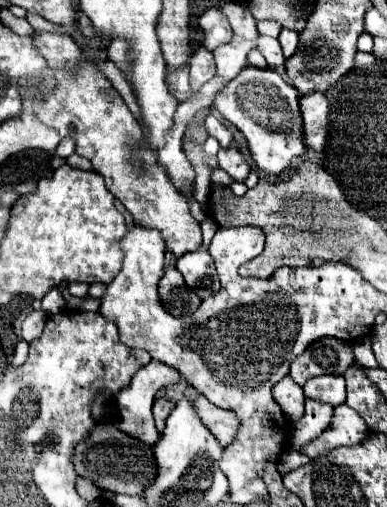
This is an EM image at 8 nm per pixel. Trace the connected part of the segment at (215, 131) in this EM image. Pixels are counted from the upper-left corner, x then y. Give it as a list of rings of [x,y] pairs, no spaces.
[[[208,115],[208,117],[206,117],[206,131],[208,131],[208,135],[216,137],[222,147],[230,147],[232,139],[234,139],[232,133],[230,133],[214,115]]]

